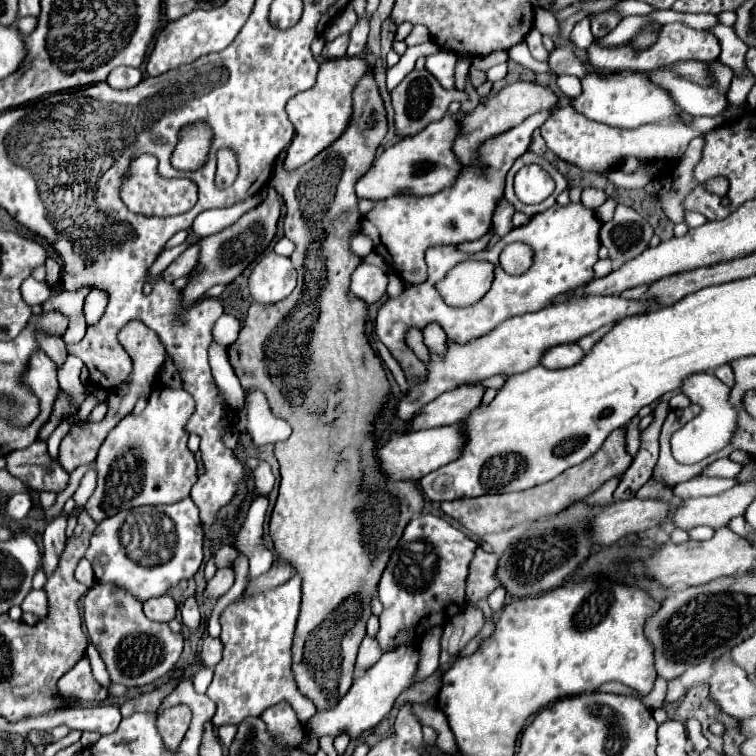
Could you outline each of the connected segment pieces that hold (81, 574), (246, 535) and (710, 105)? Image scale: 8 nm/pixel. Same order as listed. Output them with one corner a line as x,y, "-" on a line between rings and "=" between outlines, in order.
82,558
82,560
78,562
78,568
76,568
76,580
78,580
80,584
88,586
88,588
92,588
92,586
96,584
94,574
92,574
92,566
90,566
90,562
88,562
86,558
=
256,496
242,520
238,534
234,534
234,548
250,560
250,578
256,578
270,570
274,562
274,552
264,546
264,524
268,499
=
718,60
712,64
712,70
714,70
712,86
692,84
688,80
682,80
680,76
674,76
672,72
654,72
652,80
658,86
666,88
686,114
714,118
720,116
728,106
726,92
730,88
734,74
728,66
724,66

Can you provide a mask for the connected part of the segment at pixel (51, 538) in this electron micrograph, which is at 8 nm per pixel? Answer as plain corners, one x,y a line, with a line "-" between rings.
60,514
46,526
46,532
44,532
44,570
46,570
46,576
50,576
52,570
56,568
58,556
64,548
64,542
66,542
66,516

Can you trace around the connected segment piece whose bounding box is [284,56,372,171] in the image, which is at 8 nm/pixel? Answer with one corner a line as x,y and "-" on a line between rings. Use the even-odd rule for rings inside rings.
344,56
336,60
326,60
320,64
314,88
300,92
288,100
286,112
296,128
296,136
288,146
286,161
284,161
288,170
294,171
310,158
314,158
344,132
352,114
352,88
366,72
372,72
372,66
364,58

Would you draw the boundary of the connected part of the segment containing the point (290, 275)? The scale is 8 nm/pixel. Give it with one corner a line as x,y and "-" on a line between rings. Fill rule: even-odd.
270,252
262,256
248,278
250,296
258,304
272,304
284,300
296,284
296,272
290,258

